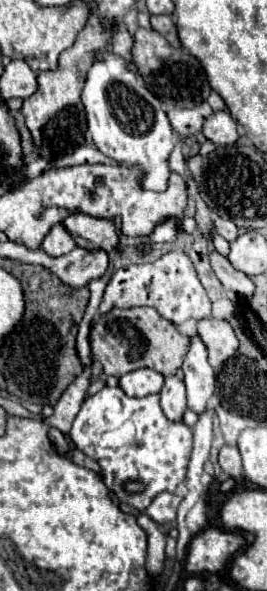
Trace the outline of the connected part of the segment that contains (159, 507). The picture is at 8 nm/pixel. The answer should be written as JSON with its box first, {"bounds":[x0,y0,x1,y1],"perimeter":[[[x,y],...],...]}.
{"bounds":[146,493,180,523],"perimeter":[[[160,493],[152,505],[146,509],[146,515],[156,523],[170,523],[176,519],[176,511],[180,505],[180,497],[174,493]]]}

